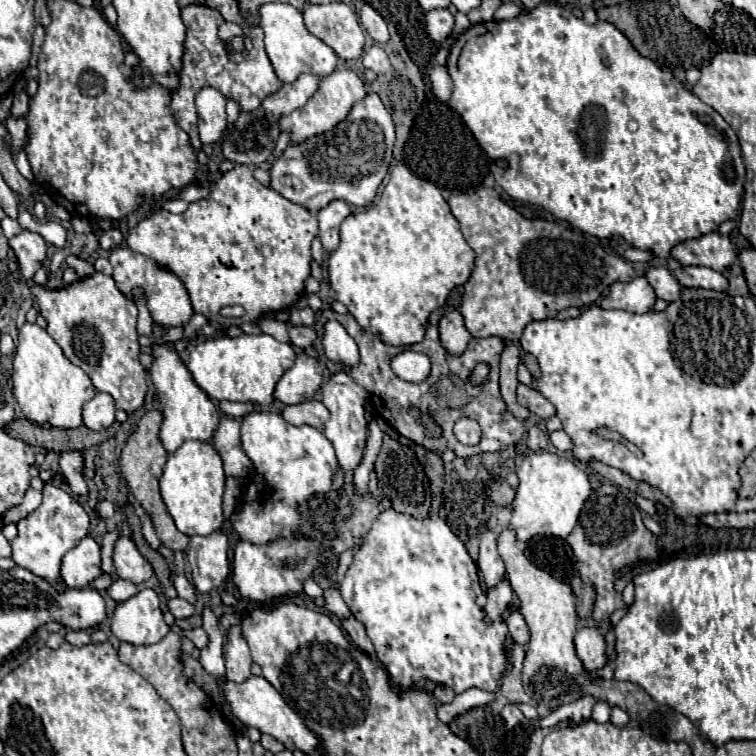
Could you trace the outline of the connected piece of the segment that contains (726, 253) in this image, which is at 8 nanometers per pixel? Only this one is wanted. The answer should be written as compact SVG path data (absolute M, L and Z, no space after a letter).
M710 232L698 240L676 244L670 256L682 266L708 266L712 270L724 272L732 260L736 260L736 248L726 236Z

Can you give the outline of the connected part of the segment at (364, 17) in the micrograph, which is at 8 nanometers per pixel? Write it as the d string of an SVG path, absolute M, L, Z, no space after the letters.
M368 4L362 6L362 10L360 10L360 24L364 26L364 30L370 34L370 38L374 42L380 42L380 44L388 42L390 34L388 34L388 28L386 28L386 22L372 6L368 6Z

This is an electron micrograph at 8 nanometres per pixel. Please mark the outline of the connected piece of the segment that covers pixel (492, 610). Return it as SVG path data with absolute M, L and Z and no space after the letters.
M502 582L494 590L486 592L486 596L488 596L488 602L484 606L484 620L486 620L486 624L492 624L508 608L514 592L512 592L512 588L510 588L508 582Z

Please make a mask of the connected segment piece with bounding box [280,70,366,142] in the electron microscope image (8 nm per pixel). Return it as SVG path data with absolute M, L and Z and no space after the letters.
M336 70L330 76L324 76L320 80L320 88L314 92L314 96L302 108L298 108L292 114L280 118L280 128L290 130L294 142L302 142L302 140L306 140L310 136L332 130L338 122L342 122L346 118L352 104L362 100L364 96L366 96L366 86L358 78L358 74L354 74L352 70Z

